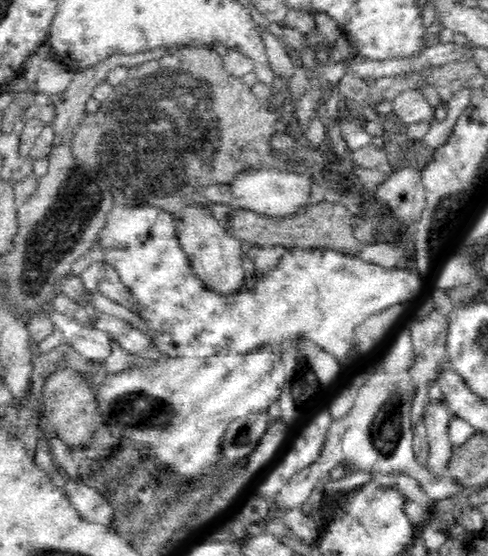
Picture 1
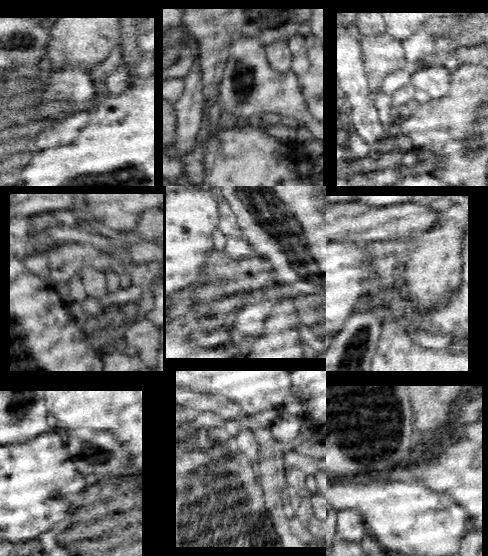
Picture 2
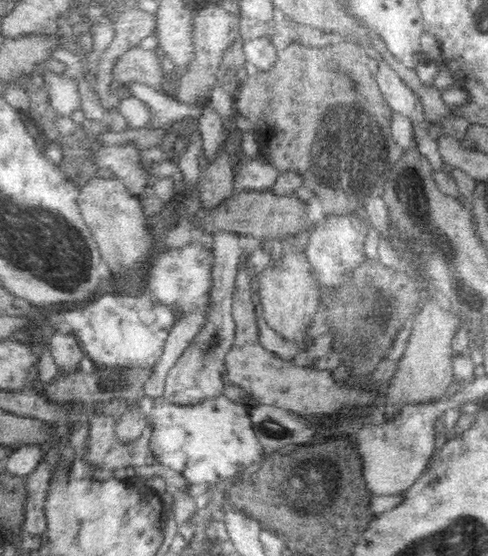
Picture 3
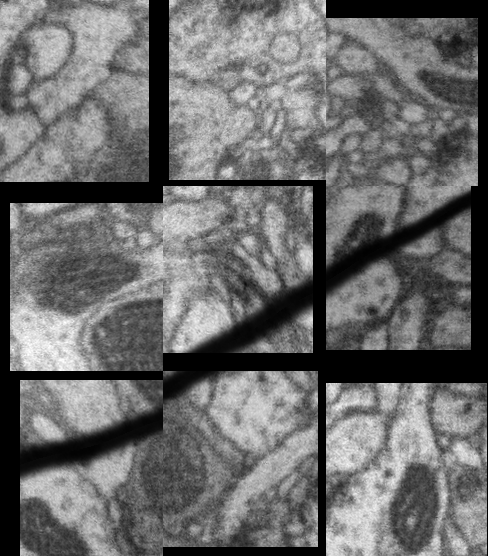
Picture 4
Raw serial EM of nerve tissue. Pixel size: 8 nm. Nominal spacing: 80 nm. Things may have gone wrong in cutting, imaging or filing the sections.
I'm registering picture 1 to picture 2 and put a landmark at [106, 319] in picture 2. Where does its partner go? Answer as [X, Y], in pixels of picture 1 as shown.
[409, 140]

